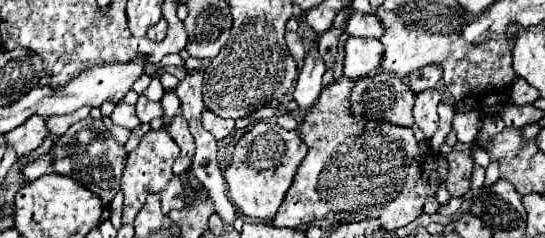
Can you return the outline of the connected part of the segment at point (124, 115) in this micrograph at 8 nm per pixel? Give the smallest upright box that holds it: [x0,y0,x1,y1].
[111,100,141,130]

